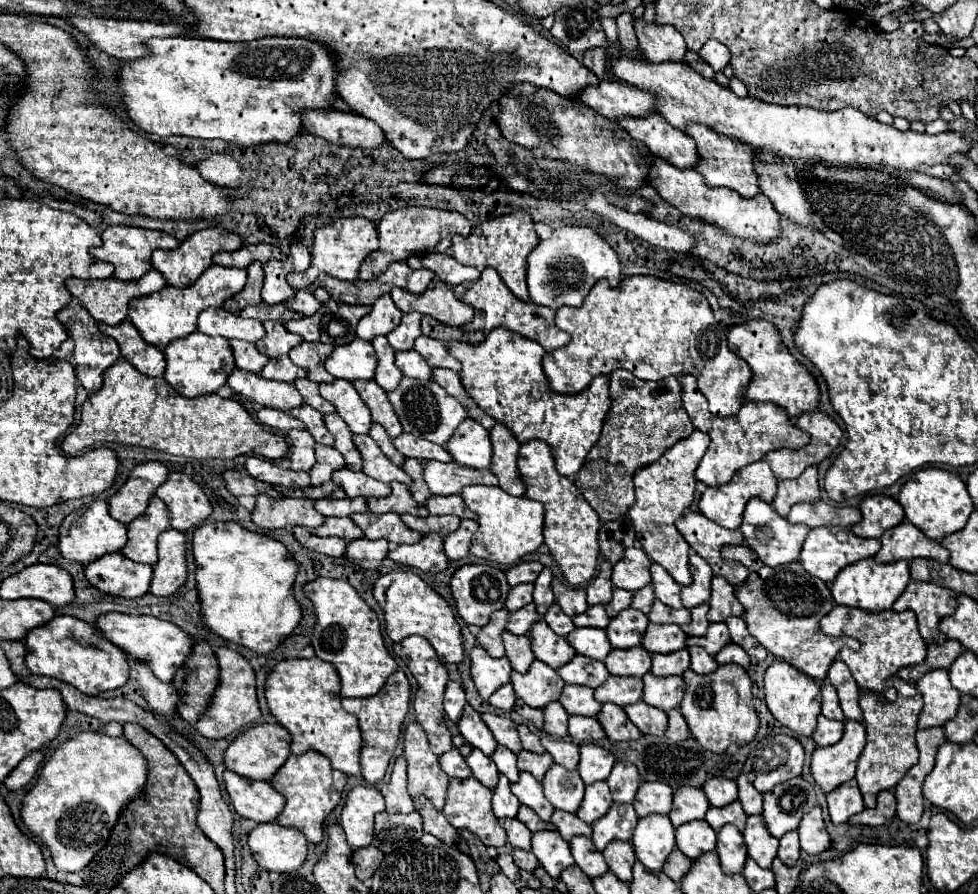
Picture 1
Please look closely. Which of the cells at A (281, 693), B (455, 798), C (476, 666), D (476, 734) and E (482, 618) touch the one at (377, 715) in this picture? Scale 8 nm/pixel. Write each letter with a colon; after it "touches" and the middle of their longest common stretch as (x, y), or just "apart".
A: touches (358, 729)
B: apart
C: apart
D: apart
E: apart

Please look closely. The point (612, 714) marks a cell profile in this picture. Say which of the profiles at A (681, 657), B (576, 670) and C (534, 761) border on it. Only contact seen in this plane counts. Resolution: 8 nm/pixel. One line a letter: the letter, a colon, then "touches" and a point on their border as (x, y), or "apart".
A: apart
B: apart
C: apart

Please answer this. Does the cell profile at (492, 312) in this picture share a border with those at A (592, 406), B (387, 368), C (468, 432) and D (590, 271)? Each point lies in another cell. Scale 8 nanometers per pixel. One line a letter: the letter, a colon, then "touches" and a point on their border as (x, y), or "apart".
A: touches (519, 334)
B: apart
C: apart
D: touches (542, 305)

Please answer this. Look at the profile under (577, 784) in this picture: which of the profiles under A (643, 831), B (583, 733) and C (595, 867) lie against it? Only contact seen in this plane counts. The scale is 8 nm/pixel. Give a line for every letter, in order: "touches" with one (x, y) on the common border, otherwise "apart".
A: apart
B: apart
C: apart

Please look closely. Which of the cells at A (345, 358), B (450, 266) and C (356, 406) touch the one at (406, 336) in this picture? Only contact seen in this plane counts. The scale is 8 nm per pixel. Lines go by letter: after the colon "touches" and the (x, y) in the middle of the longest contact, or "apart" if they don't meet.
A: apart
B: apart
C: apart

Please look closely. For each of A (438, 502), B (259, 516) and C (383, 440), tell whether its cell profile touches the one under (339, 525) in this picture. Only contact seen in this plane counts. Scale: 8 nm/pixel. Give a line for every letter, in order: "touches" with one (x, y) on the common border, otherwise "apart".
A: apart
B: touches (319, 525)
C: apart

